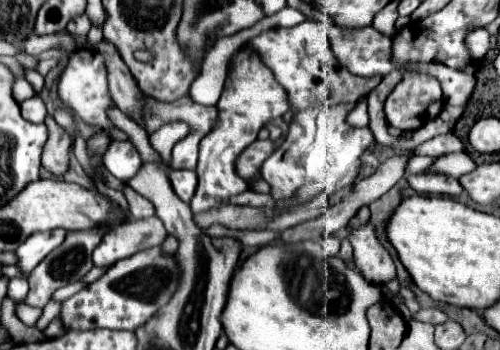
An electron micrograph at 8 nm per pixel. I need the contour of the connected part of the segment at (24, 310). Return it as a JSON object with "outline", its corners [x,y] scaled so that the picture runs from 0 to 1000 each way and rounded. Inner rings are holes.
{"outline":[[[32,871],[32,900],[36,900],[36,911],[40,911],[44,923],[60,929],[60,934],[76,917],[80,894],[84,894],[84,883],[68,883],[68,877],[60,877],[60,871]]]}

